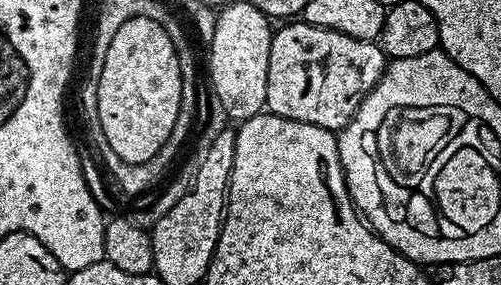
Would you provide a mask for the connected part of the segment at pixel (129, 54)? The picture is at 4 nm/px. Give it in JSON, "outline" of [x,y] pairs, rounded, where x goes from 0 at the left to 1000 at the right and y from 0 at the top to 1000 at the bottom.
{"outline":[[[265,60],[226,116],[194,298],[194,411],[220,519],[257,572],[297,568],[337,495],[361,382],[361,228],[337,116],[297,60]]]}

